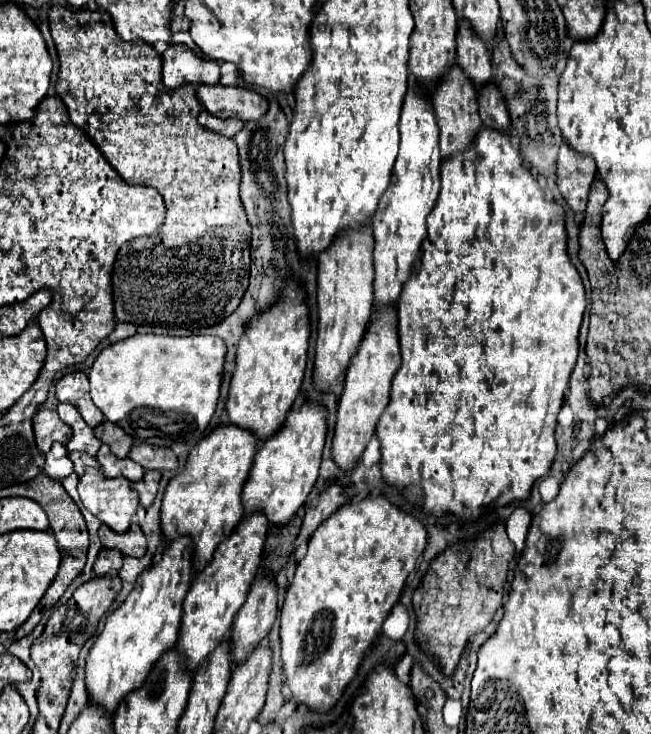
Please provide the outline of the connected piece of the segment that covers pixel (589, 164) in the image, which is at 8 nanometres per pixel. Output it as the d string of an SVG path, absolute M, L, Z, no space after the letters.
M567 143L561 145L557 159L557 185L575 213L583 213L587 207L587 195L595 169L597 167L591 155L581 155L579 151L569 149Z

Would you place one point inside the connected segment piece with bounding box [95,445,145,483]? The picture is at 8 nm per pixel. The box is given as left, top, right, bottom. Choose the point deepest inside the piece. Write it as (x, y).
(110, 466)

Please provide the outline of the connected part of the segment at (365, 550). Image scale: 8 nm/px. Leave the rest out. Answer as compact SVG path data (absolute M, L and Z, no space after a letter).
M383 495L367 497L359 503L345 503L317 527L311 535L307 555L297 565L279 613L285 685L299 705L307 705L315 711L329 711L335 705L347 683L355 677L365 651L381 633L381 625L399 601L407 575L413 571L425 545L425 525L413 513L401 511Z

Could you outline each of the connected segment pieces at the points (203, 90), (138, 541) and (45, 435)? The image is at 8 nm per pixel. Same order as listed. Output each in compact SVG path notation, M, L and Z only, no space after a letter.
M199 85L199 103L215 117L221 119L241 119L251 121L267 113L267 99L245 87L225 87L225 85Z
M133 523L125 533L115 533L107 525L101 525L99 537L103 547L119 549L123 555L129 555L129 557L141 557L147 551L147 539L141 533L141 527L137 523Z
M43 407L33 417L33 431L35 431L37 449L41 453L47 453L55 441L65 445L71 439L71 429L59 419L57 411Z

